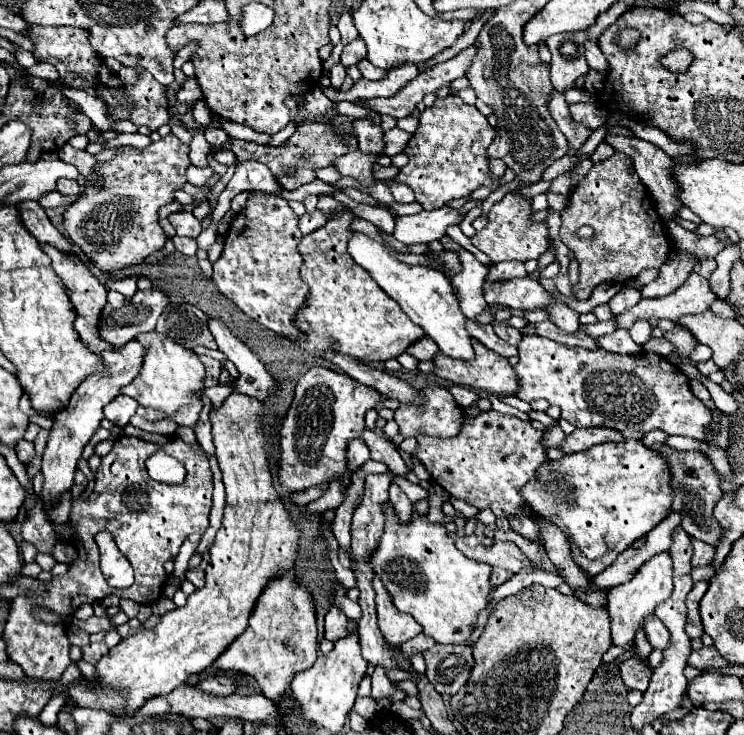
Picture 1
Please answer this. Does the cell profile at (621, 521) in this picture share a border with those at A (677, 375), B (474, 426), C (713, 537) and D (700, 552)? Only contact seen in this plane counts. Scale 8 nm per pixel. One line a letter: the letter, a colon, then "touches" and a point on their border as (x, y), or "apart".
A: touches (633, 439)
B: touches (528, 482)
C: touches (667, 467)
D: apart

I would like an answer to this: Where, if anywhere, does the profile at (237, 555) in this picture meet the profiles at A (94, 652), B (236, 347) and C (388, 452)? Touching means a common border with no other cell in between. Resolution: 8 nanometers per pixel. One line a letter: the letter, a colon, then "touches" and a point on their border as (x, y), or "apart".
A: touches (101, 657)
B: touches (247, 395)
C: apart

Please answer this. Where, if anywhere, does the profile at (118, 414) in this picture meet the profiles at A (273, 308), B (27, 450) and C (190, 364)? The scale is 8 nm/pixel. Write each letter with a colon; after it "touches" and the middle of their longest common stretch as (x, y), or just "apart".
A: apart
B: apart
C: touches (131, 397)

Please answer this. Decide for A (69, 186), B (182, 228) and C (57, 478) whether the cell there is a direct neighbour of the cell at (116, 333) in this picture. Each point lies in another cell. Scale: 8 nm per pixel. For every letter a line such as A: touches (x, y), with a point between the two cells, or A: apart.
A: apart
B: apart
C: touches (126, 343)

